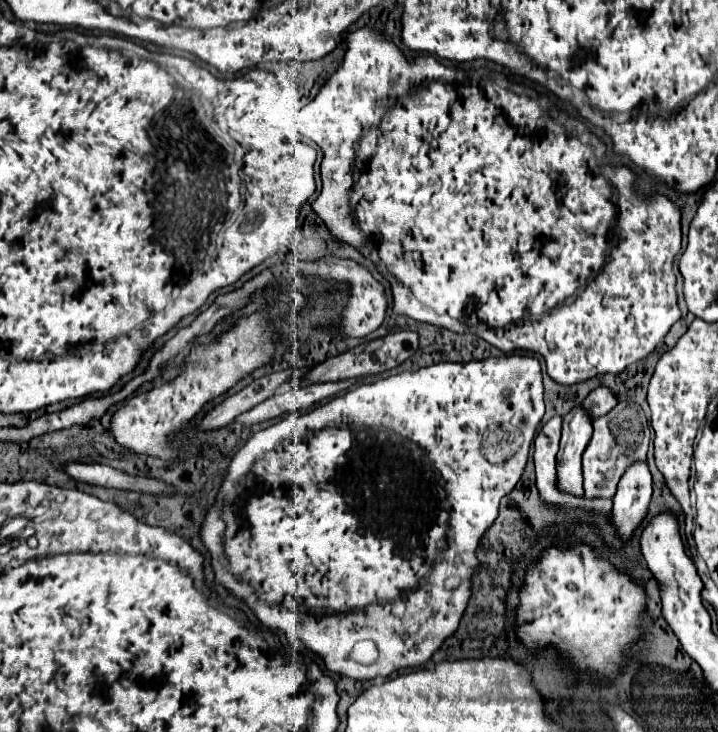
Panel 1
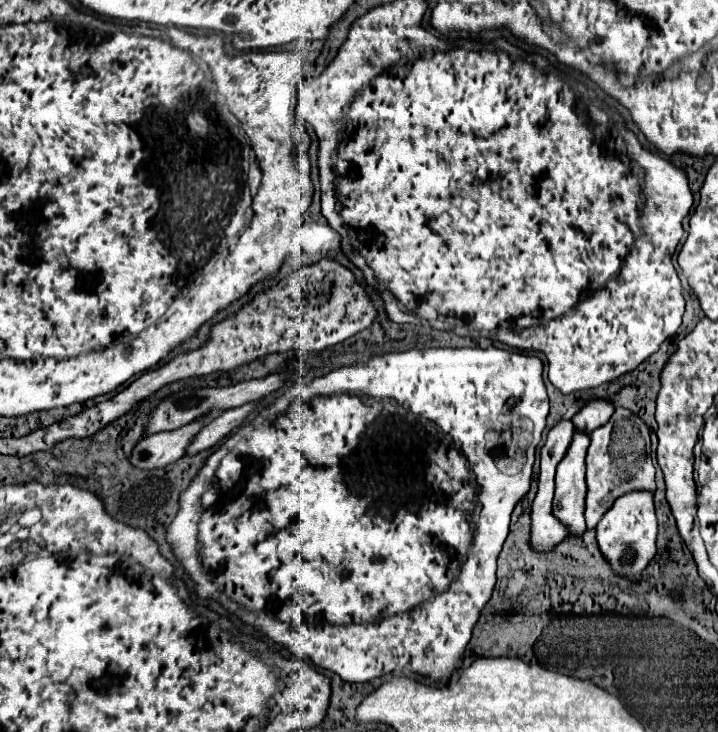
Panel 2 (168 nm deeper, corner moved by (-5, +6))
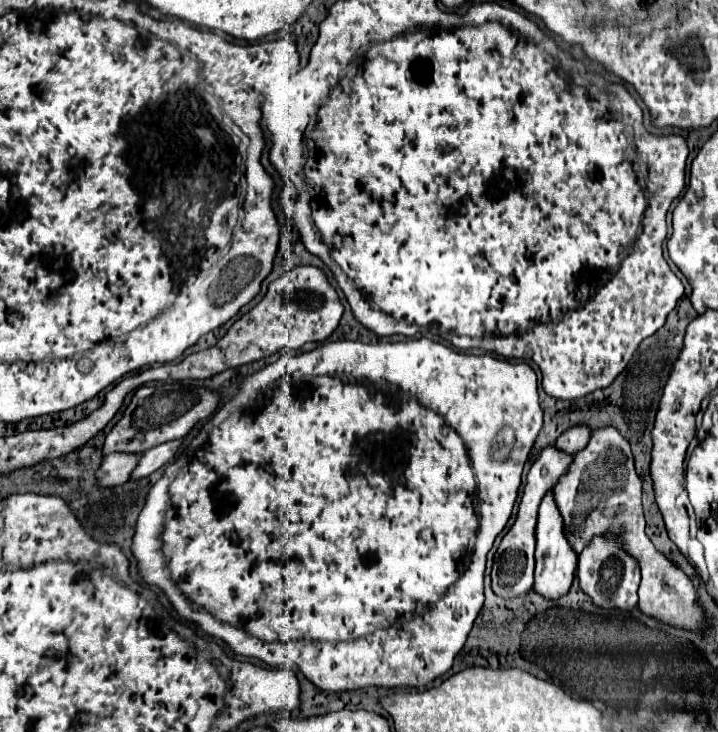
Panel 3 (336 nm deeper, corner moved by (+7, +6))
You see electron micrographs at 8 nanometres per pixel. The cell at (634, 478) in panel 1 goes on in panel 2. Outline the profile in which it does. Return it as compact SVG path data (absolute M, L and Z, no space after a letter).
M630 492L614 502L614 506L604 514L604 520L596 526L598 548L614 574L628 578L630 582L642 578L642 572L656 556L656 526L654 500L650 492Z

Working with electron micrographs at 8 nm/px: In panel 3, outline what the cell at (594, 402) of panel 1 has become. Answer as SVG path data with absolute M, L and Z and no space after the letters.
M574 426L568 428L566 432L562 432L556 440L556 446L568 454L578 452L578 448L584 448L584 444L588 442L590 436L590 428L588 426Z

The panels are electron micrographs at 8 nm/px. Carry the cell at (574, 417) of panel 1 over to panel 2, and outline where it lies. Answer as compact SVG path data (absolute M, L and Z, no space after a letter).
M576 432L568 454L556 470L556 492L552 502L554 516L568 528L568 536L580 536L586 530L584 524L584 498L586 498L586 450L590 438L584 432Z

